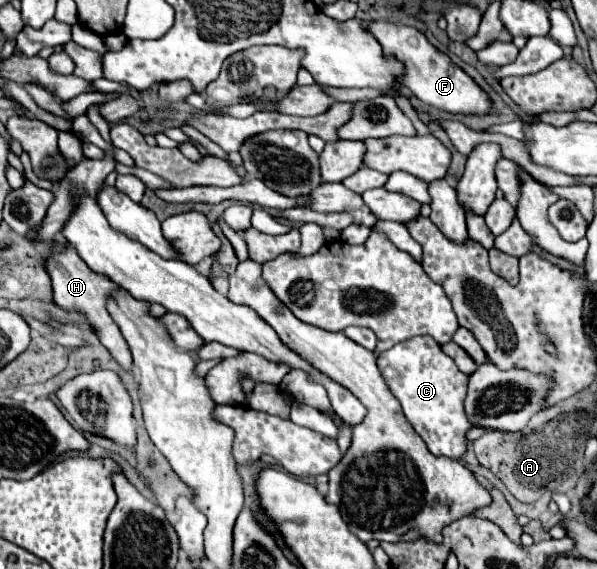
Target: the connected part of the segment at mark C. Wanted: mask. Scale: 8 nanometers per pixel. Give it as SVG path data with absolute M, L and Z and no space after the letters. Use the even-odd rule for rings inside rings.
M420 335L394 345L384 353L376 353L376 361L390 391L400 401L406 419L424 439L434 455L460 459L466 453L466 433L472 429L464 411L464 395L468 391L468 375L460 373L456 363L444 355L442 347L430 337Z

